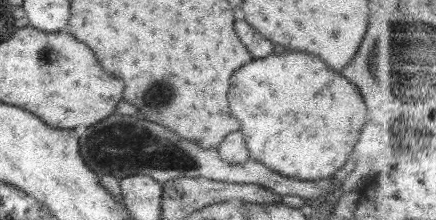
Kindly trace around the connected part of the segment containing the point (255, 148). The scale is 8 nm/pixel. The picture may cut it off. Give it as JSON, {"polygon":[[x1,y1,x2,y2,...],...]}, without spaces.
{"polygon":[[273,54,263,60,253,60,231,76,229,88,231,114,241,122,250,158,265,164,273,172,297,180,319,180,337,172,353,152,361,128,367,122,367,108,359,90,337,72,329,70,323,60,311,54]]}

